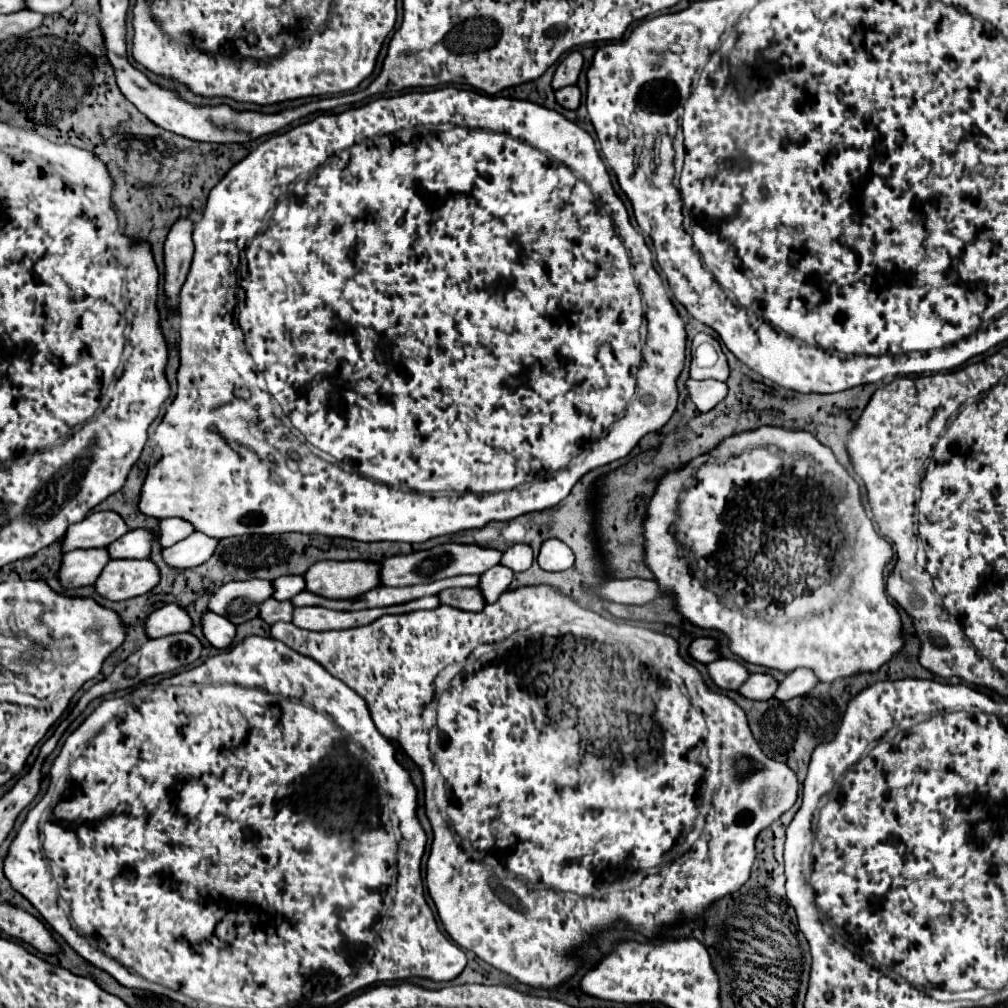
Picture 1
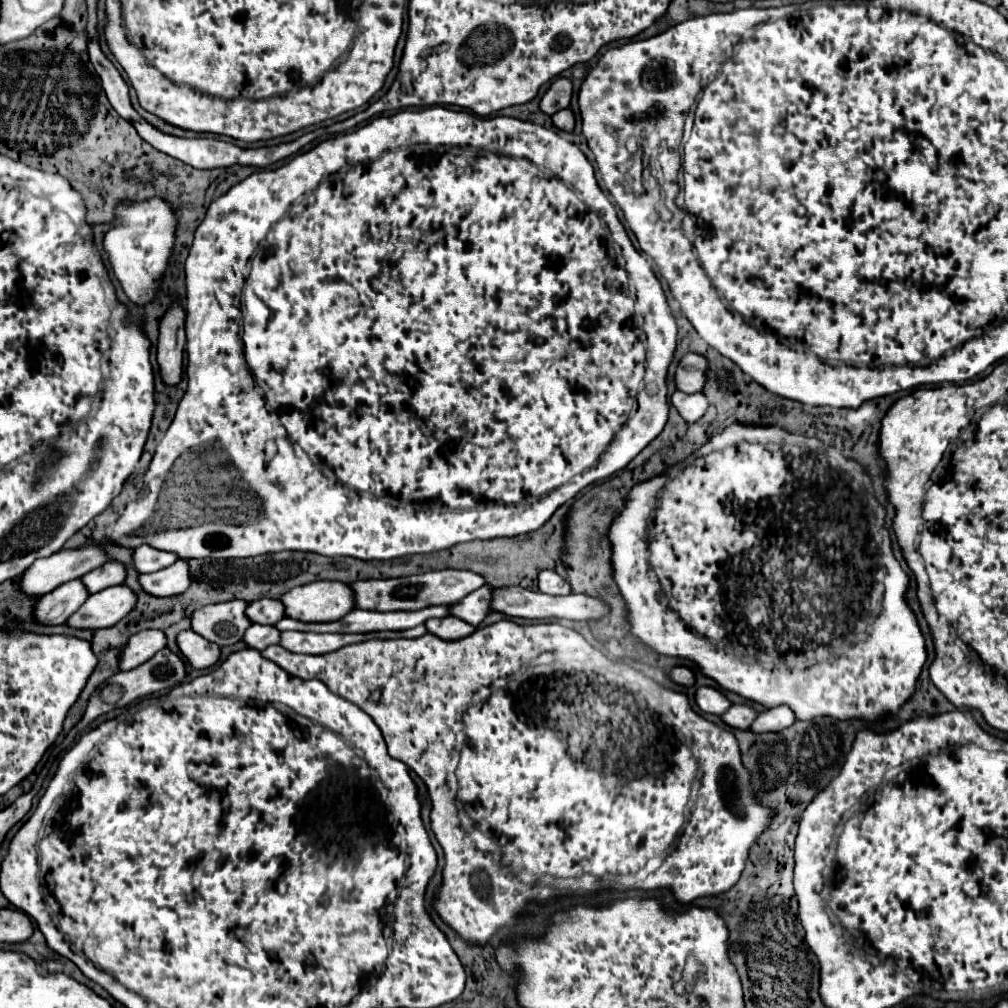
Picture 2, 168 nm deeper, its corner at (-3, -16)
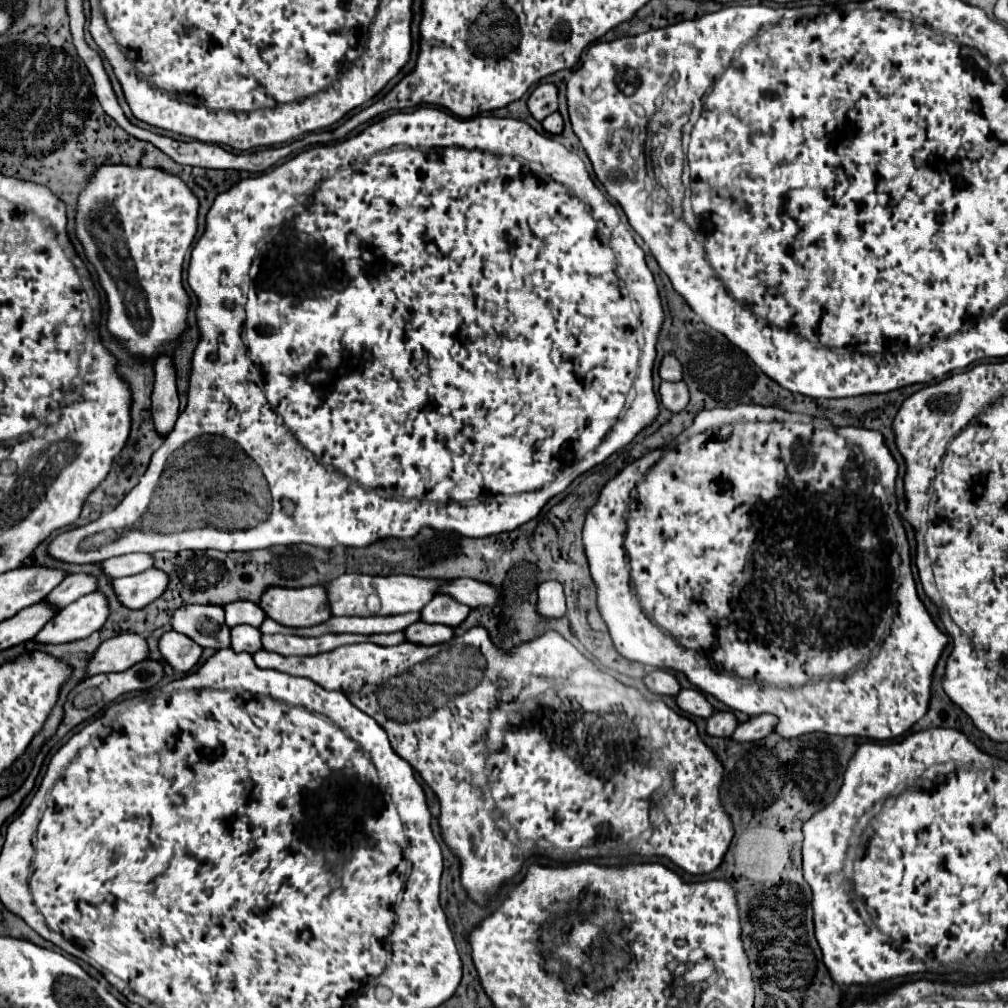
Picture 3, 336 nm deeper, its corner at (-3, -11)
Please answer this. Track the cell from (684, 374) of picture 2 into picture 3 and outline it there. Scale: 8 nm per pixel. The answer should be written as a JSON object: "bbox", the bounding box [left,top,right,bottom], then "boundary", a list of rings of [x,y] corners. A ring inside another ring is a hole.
{"bbox":[660,355,682,381],"boundary":[[[666,355],[660,365],[662,381],[682,381],[682,363],[674,355]]]}

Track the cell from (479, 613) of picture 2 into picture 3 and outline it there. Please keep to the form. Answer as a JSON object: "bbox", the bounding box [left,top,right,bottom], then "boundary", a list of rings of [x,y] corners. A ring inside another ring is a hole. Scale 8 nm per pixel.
{"bbox":[422,595,470,627],"boundary":[[[436,595],[422,609],[422,621],[456,627],[468,617],[468,613],[470,613],[470,607],[464,605],[464,603],[458,603],[454,597],[450,597],[450,595]]]}

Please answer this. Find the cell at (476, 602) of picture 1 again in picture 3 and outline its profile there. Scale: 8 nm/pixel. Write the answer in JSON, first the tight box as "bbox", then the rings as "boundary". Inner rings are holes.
{"bbox":[406,621,454,645],"boundary":[[[416,621],[410,627],[406,627],[406,639],[412,643],[426,643],[426,645],[436,645],[436,643],[444,643],[450,641],[454,637],[454,629],[448,625],[440,625],[440,623],[424,623],[424,621]]]}

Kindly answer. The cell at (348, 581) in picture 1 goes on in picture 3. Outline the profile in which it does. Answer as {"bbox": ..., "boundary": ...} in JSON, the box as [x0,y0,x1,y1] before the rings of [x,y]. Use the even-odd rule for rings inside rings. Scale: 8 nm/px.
{"bbox":[260,585,332,627],"boundary":[[[324,585],[286,589],[270,587],[260,599],[268,617],[288,627],[310,627],[332,617]]]}

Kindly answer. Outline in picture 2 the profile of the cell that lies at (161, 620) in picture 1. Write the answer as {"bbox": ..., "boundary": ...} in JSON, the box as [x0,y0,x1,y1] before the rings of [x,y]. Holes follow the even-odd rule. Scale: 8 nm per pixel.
{"bbox":[118,630,166,670],"boundary":[[[142,630],[130,636],[126,646],[122,648],[122,660],[118,660],[118,670],[132,670],[144,664],[164,646],[166,646],[166,636],[160,630]]]}

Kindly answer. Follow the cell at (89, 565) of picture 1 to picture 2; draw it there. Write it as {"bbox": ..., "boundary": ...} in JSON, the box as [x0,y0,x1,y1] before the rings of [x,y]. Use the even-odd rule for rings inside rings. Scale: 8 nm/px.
{"bbox":[34,580,88,624],"boundary":[[[72,580],[62,584],[60,588],[56,588],[54,592],[42,596],[36,604],[34,604],[34,620],[40,624],[64,624],[68,616],[72,616],[88,598],[86,588],[82,586],[80,580]]]}

